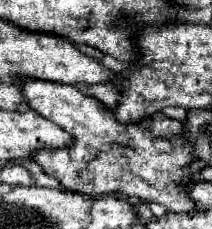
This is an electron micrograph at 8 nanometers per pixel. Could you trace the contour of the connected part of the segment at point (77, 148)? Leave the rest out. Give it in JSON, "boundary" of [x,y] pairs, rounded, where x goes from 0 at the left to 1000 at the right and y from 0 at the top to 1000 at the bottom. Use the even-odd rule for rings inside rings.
{"boundary":[[[85,341],[85,384],[104,393],[132,472],[274,541],[349,603],[321,646],[208,646],[208,664],[160,681],[160,707],[179,707],[208,751],[255,769],[311,830],[415,856],[575,838],[689,882],[745,882],[783,917],[821,926],[925,917],[868,830],[868,803],[906,786],[877,725],[915,699],[915,681],[906,646],[830,594],[858,576],[858,541],[840,524],[755,489],[755,507],[717,507],[717,524],[679,524],[679,541],[575,541],[538,515],[528,480],[453,428],[387,410],[358,376],[170,341]],[[736,603],[802,603],[821,611],[821,638],[726,638],[717,611]]]}

